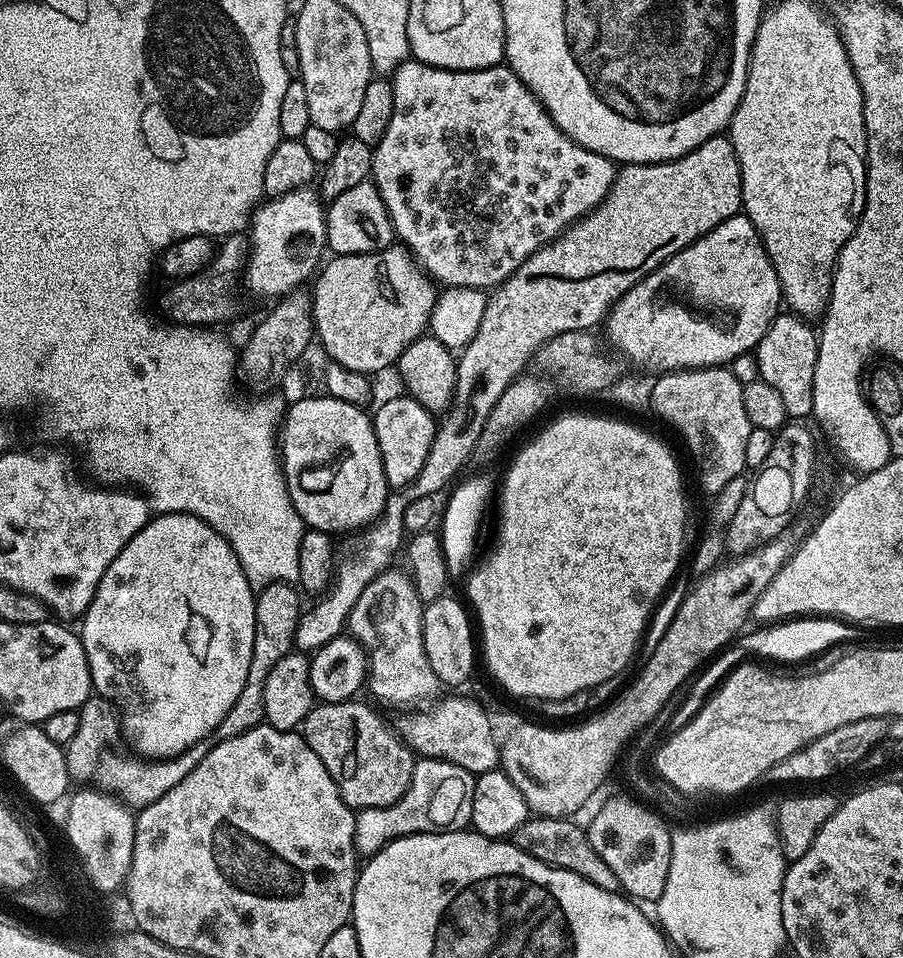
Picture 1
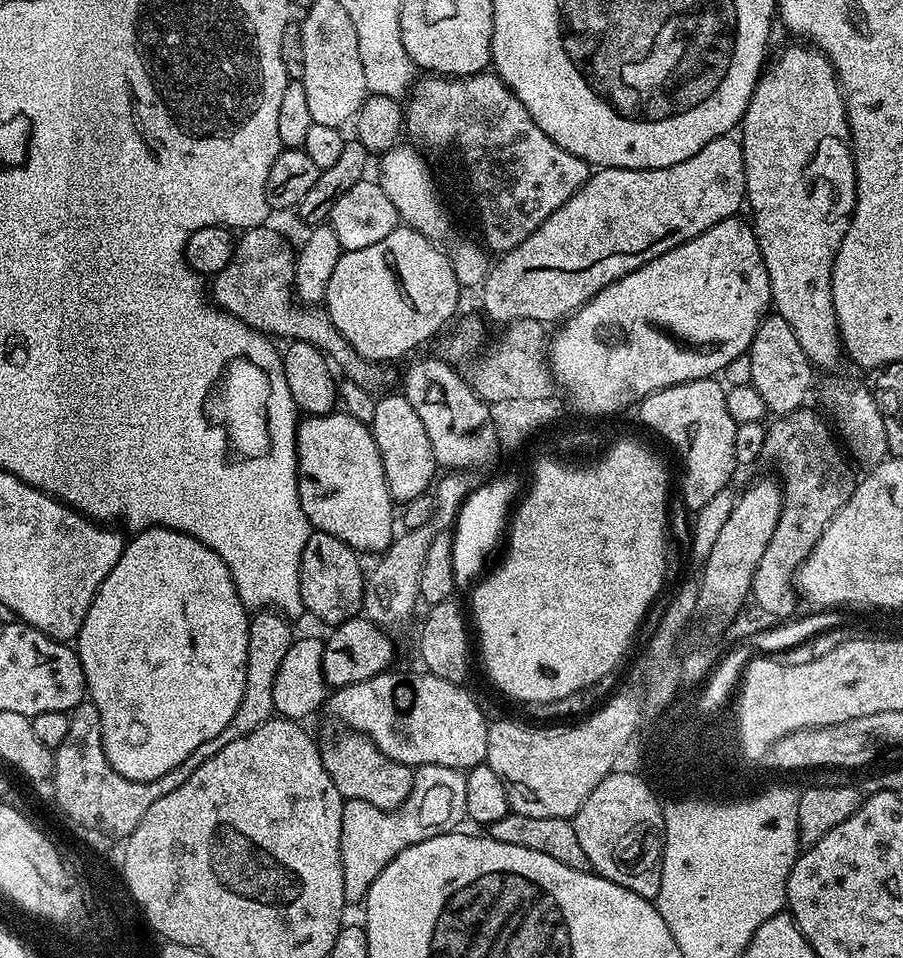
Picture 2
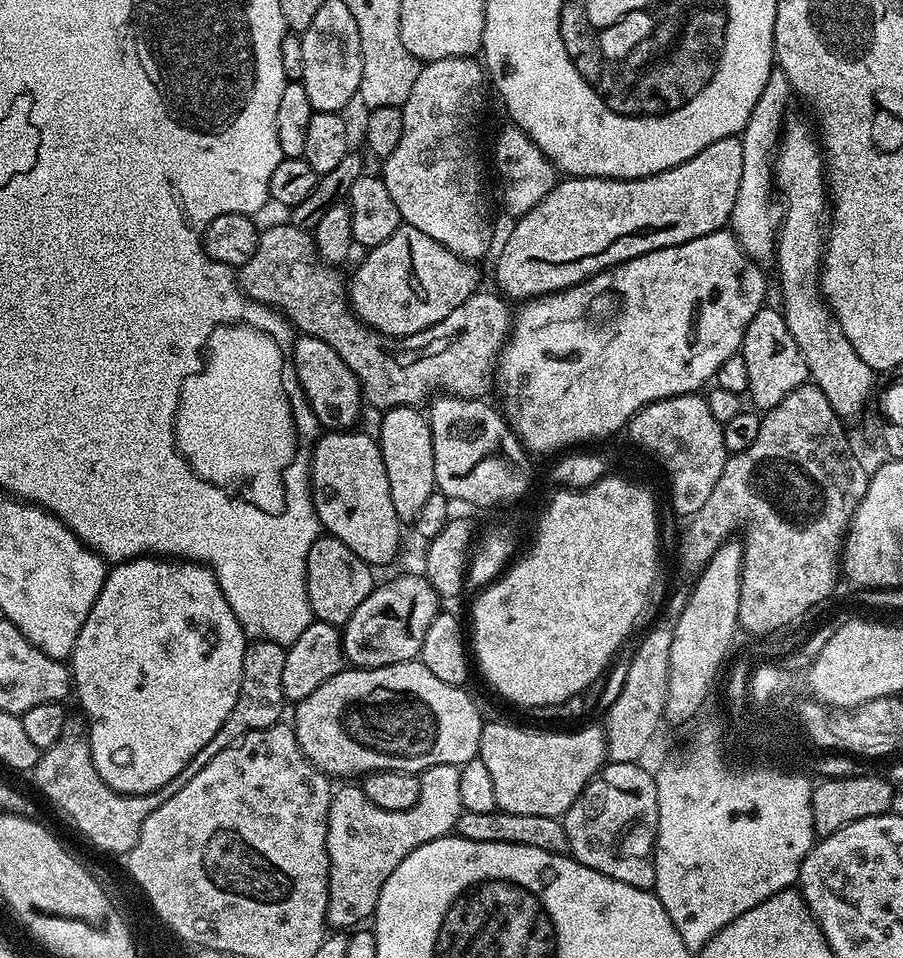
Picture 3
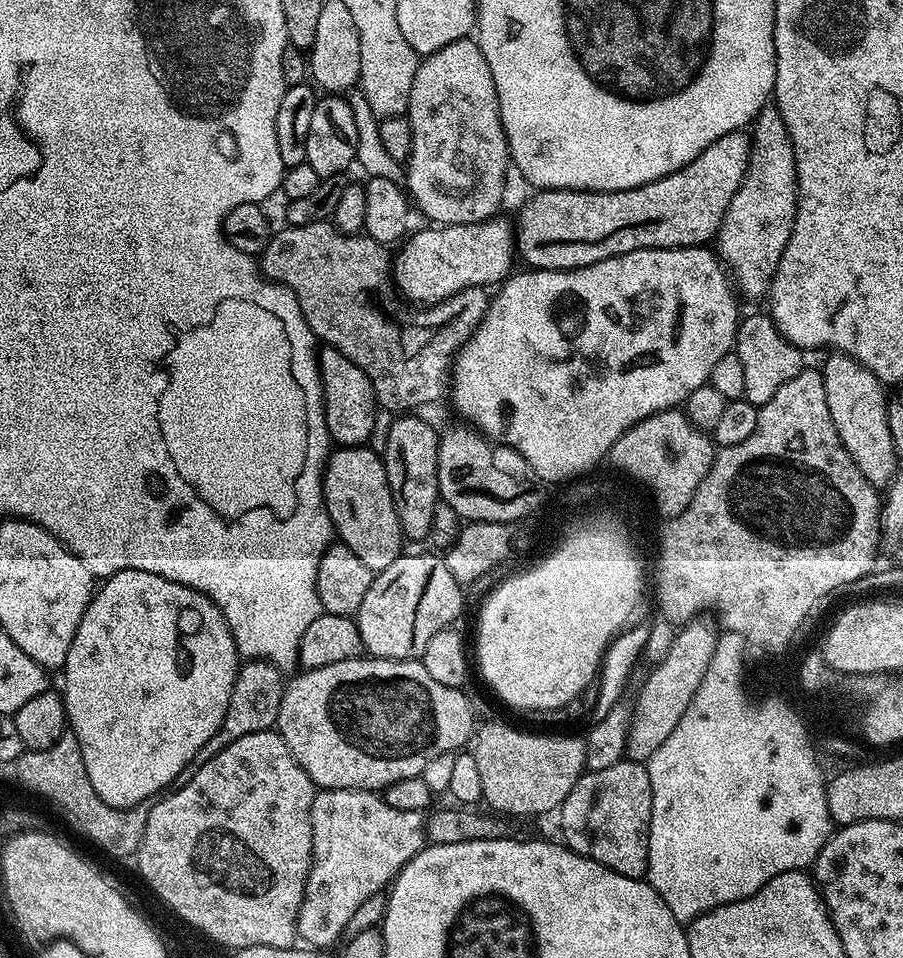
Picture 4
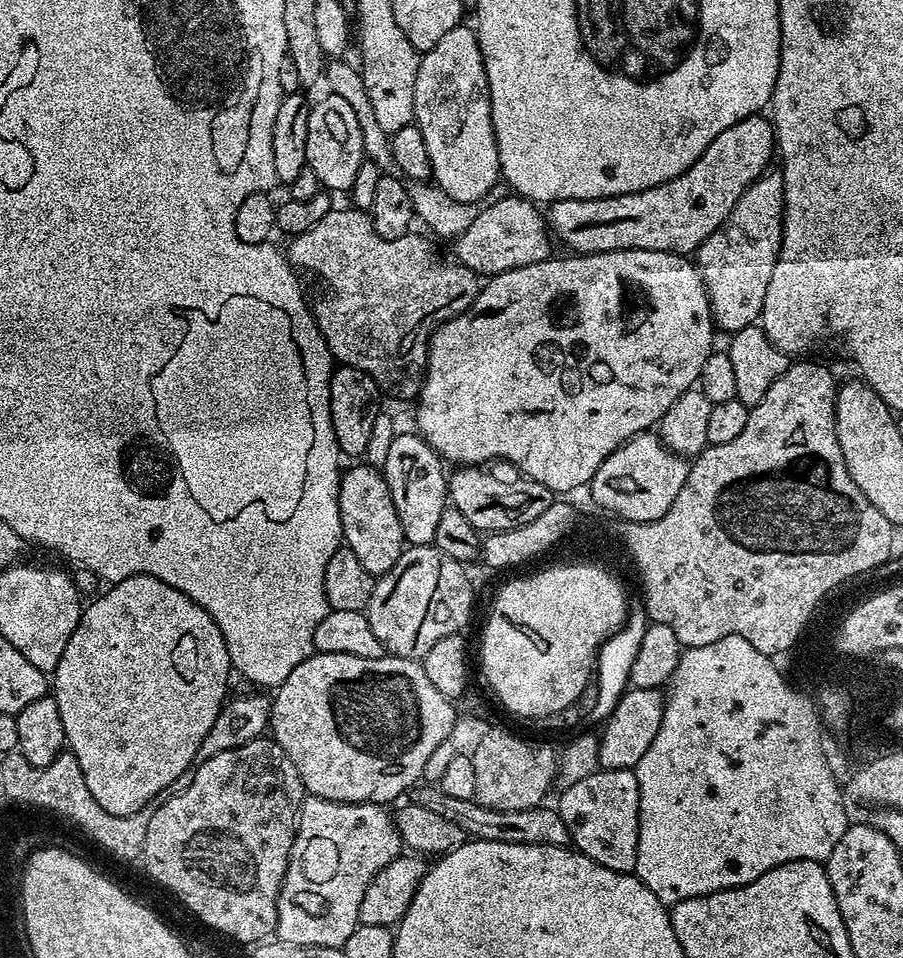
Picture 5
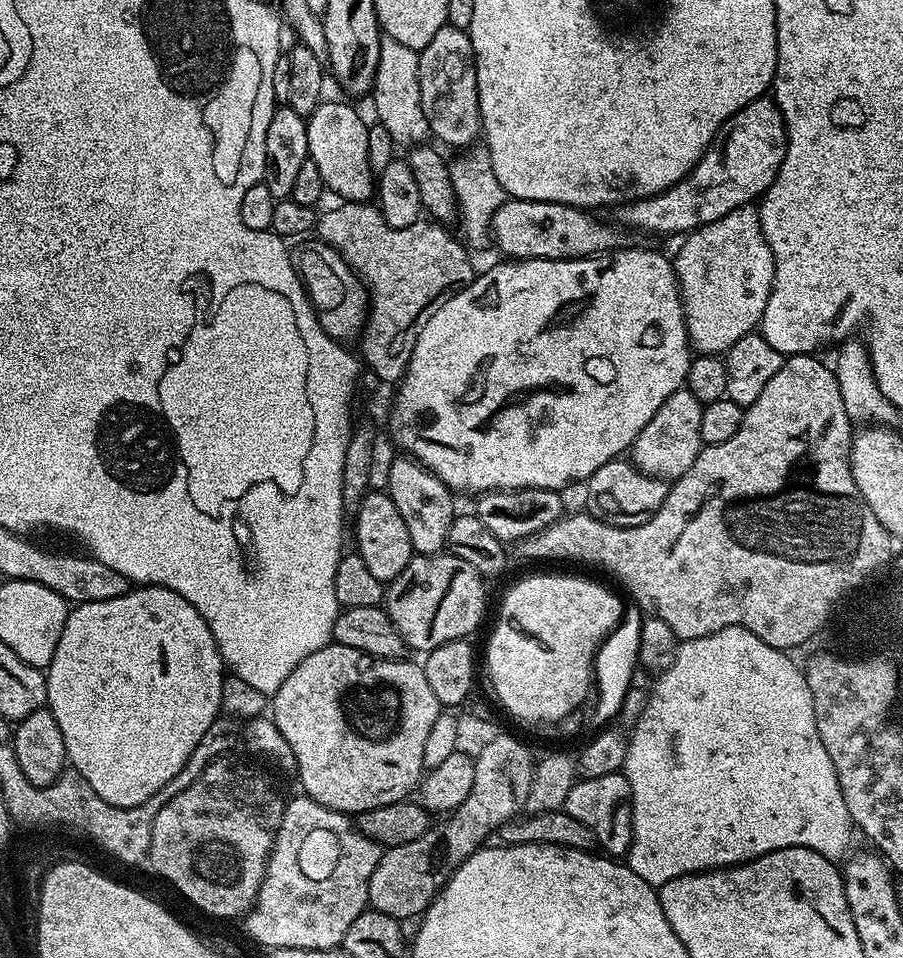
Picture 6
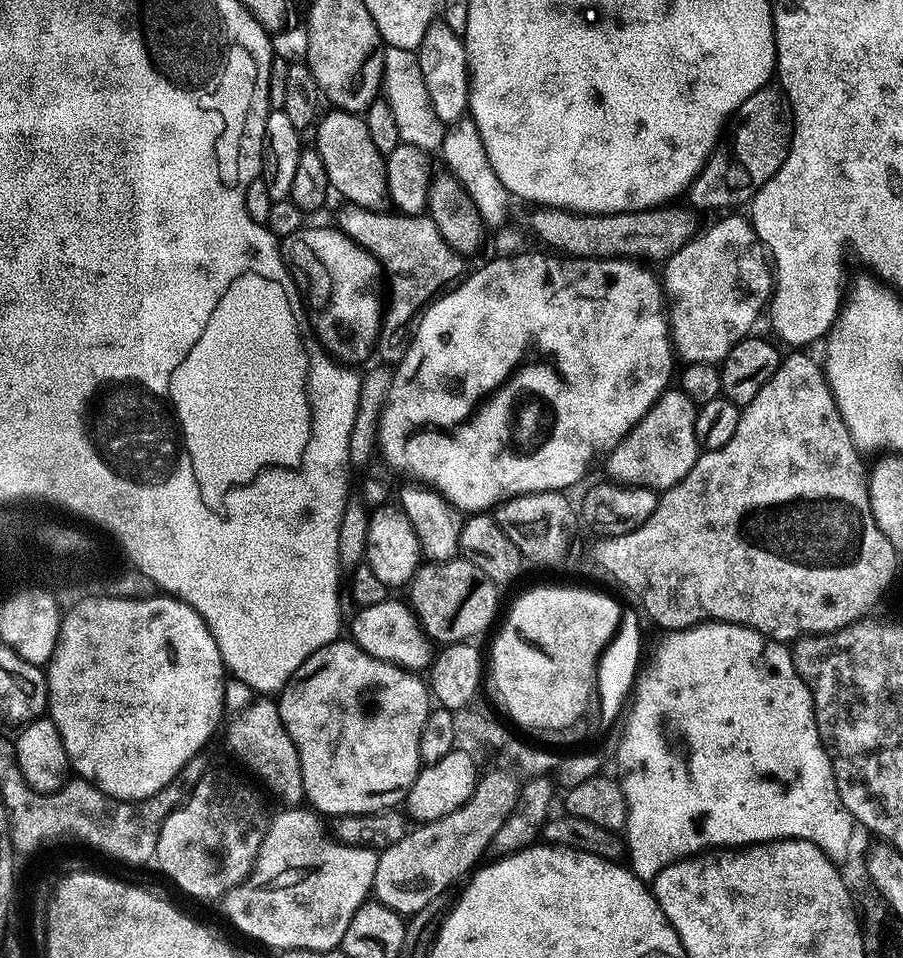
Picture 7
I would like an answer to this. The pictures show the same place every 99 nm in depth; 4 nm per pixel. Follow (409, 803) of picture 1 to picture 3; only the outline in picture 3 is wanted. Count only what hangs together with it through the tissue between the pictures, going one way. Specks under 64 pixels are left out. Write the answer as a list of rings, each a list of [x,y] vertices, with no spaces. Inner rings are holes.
[[[435,764],[419,773],[420,793],[410,810],[382,810],[382,806],[374,806],[370,798],[366,798],[363,787],[340,788],[332,793],[332,801],[328,810],[328,829],[326,830],[326,850],[330,858],[330,874],[328,875],[328,924],[336,930],[352,930],[364,919],[371,917],[376,910],[382,886],[386,886],[386,878],[398,870],[398,866],[418,846],[431,840],[449,835],[455,829],[461,814],[458,798],[458,778],[460,769],[455,764]]]

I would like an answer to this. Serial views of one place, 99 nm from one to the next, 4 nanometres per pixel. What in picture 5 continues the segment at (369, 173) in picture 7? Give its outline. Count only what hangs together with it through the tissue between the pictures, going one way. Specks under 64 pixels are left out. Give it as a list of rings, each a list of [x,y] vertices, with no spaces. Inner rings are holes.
[[[325,94],[320,101],[313,103],[308,110],[306,126],[306,158],[307,168],[314,170],[318,182],[329,193],[347,193],[358,175],[358,166],[366,158],[361,127],[358,126],[357,115],[353,107],[338,95]]]

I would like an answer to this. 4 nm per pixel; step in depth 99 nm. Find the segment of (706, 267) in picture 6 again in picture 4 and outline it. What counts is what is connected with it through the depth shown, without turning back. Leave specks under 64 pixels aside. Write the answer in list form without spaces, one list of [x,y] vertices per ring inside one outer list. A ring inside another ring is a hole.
[[[765,106],[750,125],[752,149],[743,182],[714,237],[714,248],[725,269],[730,273],[741,297],[756,300],[769,295],[772,279],[778,270],[782,250],[790,242],[796,221],[796,163],[790,130],[782,122],[782,114],[775,106]]]

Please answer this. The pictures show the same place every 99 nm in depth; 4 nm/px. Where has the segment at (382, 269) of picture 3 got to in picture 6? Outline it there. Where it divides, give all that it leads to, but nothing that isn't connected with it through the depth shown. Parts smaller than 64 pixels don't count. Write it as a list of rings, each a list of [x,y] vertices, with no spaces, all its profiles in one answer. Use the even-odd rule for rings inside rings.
[[[508,198],[492,218],[490,236],[494,244],[505,252],[503,255],[514,260],[584,260],[587,256],[611,254],[625,247],[625,233],[619,227],[603,224],[592,216],[595,215],[583,208],[571,208],[569,204]]]

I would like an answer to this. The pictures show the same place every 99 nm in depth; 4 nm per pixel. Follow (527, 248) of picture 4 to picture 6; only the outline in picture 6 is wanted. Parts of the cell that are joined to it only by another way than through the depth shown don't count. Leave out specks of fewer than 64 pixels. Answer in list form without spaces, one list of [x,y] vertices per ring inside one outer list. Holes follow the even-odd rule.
[[[771,95],[759,96],[723,124],[703,158],[687,176],[657,196],[629,200],[619,205],[615,209],[615,223],[625,229],[653,232],[656,236],[679,237],[695,232],[710,222],[718,222],[718,218],[730,214],[730,210],[751,205],[763,197],[786,158],[787,145],[788,135],[782,110]]]

